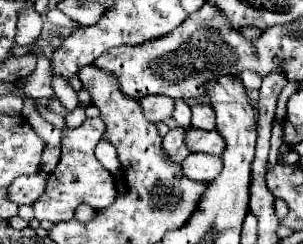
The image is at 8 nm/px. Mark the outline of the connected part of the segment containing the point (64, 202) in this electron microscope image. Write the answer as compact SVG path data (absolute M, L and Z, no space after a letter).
M32 99L32 103L34 103L34 107L40 111L40 115L48 123L52 123L54 127L66 131L66 137L62 139L62 157L60 157L60 163L54 169L54 173L48 177L44 195L34 203L36 219L38 221L48 219L48 221L58 223L58 221L70 221L74 217L70 213L76 207L80 207L80 205L90 205L94 209L108 207L114 201L114 197L116 197L116 185L114 185L112 175L94 157L94 147L102 139L102 133L104 133L102 119L100 117L88 117L80 127L68 131L66 125L64 125L64 117L56 115L56 113L50 113L46 107L38 105L36 99Z

